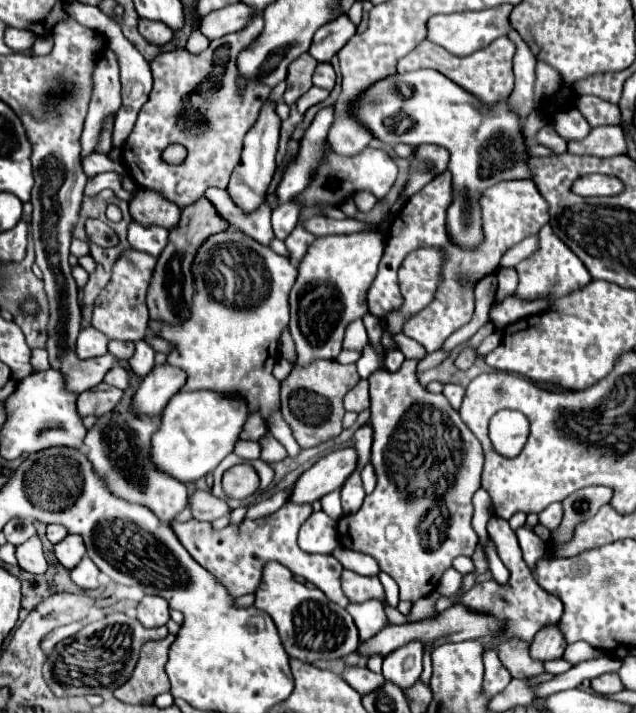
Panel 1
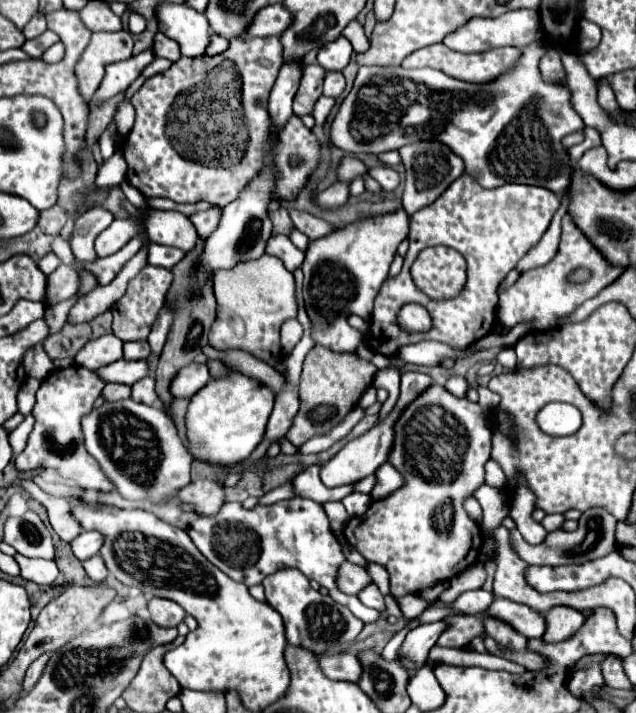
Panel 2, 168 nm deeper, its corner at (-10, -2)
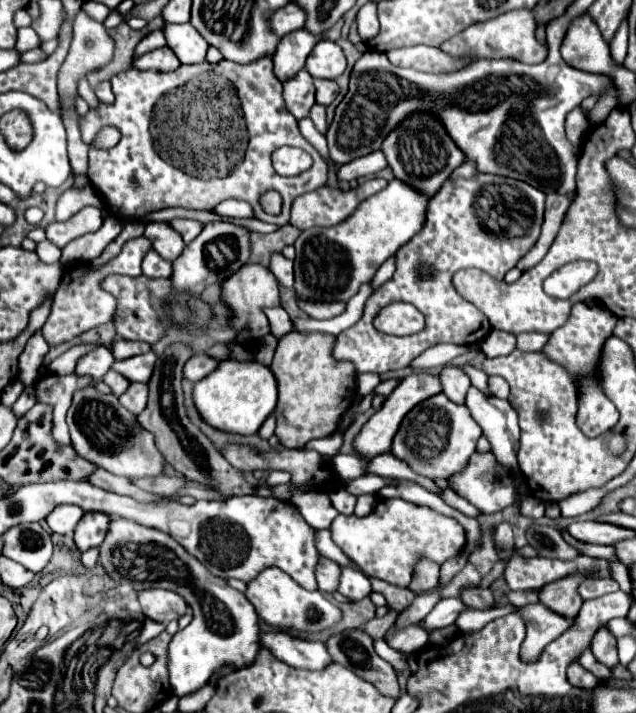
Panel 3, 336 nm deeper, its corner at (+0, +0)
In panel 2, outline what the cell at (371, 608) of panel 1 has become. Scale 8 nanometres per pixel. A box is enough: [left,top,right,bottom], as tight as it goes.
[357,583,385,611]

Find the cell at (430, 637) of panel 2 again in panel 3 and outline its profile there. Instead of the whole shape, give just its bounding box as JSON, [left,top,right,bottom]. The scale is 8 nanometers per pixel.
[421,597,465,631]

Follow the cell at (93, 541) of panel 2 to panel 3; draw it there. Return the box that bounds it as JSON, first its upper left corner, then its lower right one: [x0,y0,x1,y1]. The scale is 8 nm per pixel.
[75,513,109,551]

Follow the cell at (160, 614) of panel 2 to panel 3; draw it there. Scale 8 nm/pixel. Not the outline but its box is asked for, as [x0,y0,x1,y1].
[139,589,187,623]

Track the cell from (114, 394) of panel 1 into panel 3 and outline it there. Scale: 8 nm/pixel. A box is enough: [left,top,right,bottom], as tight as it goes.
[103,371,129,397]

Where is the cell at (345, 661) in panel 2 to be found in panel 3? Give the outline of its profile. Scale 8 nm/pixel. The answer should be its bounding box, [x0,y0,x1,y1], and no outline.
[261,631,333,671]

